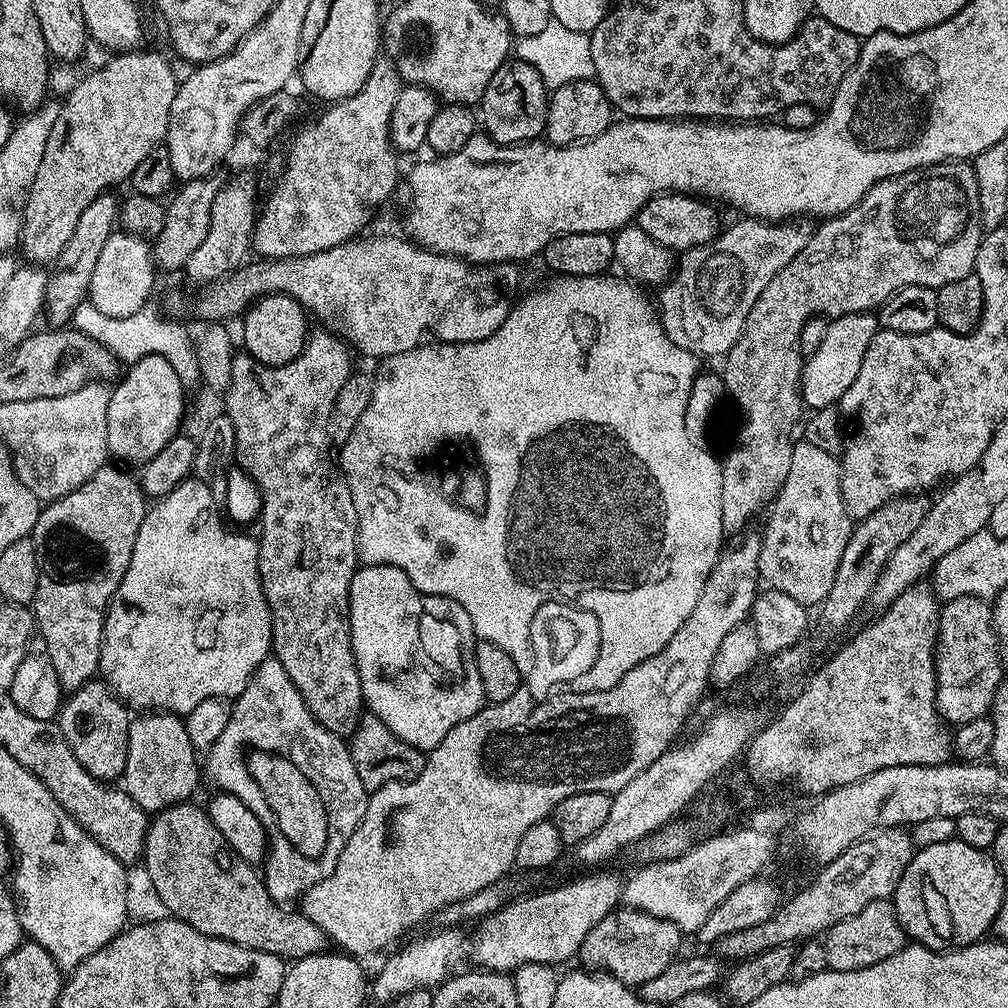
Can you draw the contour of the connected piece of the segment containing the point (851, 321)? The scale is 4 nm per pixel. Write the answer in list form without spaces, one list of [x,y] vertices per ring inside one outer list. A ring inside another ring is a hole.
[[[855,312],[835,317],[829,323],[821,345],[806,356],[800,369],[800,399],[809,409],[830,408],[839,405],[842,394],[850,390],[858,370],[862,370],[862,358],[866,358],[866,346],[876,337],[878,320],[872,312]]]

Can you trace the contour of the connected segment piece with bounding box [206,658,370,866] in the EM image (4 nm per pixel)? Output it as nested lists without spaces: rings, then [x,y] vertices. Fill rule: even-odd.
[[[275,658],[263,660],[257,666],[246,690],[235,697],[226,730],[222,730],[220,737],[206,752],[207,779],[209,776],[220,792],[229,792],[241,800],[259,820],[267,821],[270,816],[268,803],[258,782],[254,782],[248,772],[247,748],[284,756],[294,762],[294,766],[298,766],[306,778],[310,778],[326,806],[328,819],[328,841],[322,860],[328,866],[336,864],[350,834],[354,834],[354,830],[358,830],[364,821],[370,793],[362,786],[358,770],[354,770],[351,747],[341,737],[322,727],[314,714],[310,714],[302,694],[298,694],[294,682],[290,682],[290,674],[286,674],[286,666]]]

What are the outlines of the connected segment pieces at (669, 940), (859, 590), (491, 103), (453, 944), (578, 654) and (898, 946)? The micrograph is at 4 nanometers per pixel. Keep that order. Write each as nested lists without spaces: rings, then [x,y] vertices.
[[[627,906],[617,907],[616,911],[606,914],[590,934],[586,934],[586,942],[582,942],[578,956],[584,959],[589,969],[599,970],[618,978],[623,984],[641,986],[652,978],[658,978],[668,966],[681,955],[680,939],[682,933],[680,925],[670,922],[666,918],[658,918],[654,914],[639,912],[636,908]]]
[[[897,498],[886,506],[874,510],[865,520],[853,527],[852,536],[842,550],[842,562],[838,562],[838,574],[834,574],[834,586],[826,594],[823,604],[819,605],[820,620],[828,628],[844,628],[859,612],[864,603],[872,600],[878,578],[890,562],[894,550],[918,530],[926,511],[926,504],[920,498]]]
[[[509,59],[490,78],[478,105],[478,124],[483,135],[495,144],[526,144],[544,136],[550,89],[525,60]]]
[[[444,926],[439,929],[441,932],[432,932],[421,940],[405,946],[401,952],[396,952],[380,968],[376,976],[376,984],[371,985],[370,992],[380,1000],[391,1002],[406,992],[419,992],[439,986],[448,979],[452,968],[464,956],[464,951],[469,951],[470,944],[464,941],[464,936],[456,926]]]
[[[548,601],[535,611],[531,620],[531,645],[534,646],[534,662],[526,674],[526,687],[531,696],[539,702],[551,697],[554,690],[552,688],[576,680],[586,673],[589,675],[595,669],[601,646],[601,628],[598,626],[597,616],[564,601]]]
[[[891,899],[875,900],[870,902],[870,906],[862,906],[858,914],[829,928],[823,933],[822,943],[828,968],[834,972],[849,972],[874,966],[898,954],[906,946],[906,933],[896,917],[895,903]]]

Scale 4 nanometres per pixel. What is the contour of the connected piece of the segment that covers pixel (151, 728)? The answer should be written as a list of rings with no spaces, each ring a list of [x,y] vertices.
[[[148,710],[131,721],[128,726],[128,753],[122,777],[126,795],[140,809],[159,814],[165,808],[191,801],[202,780],[202,764],[196,761],[198,750],[186,734],[186,726],[179,715]]]

